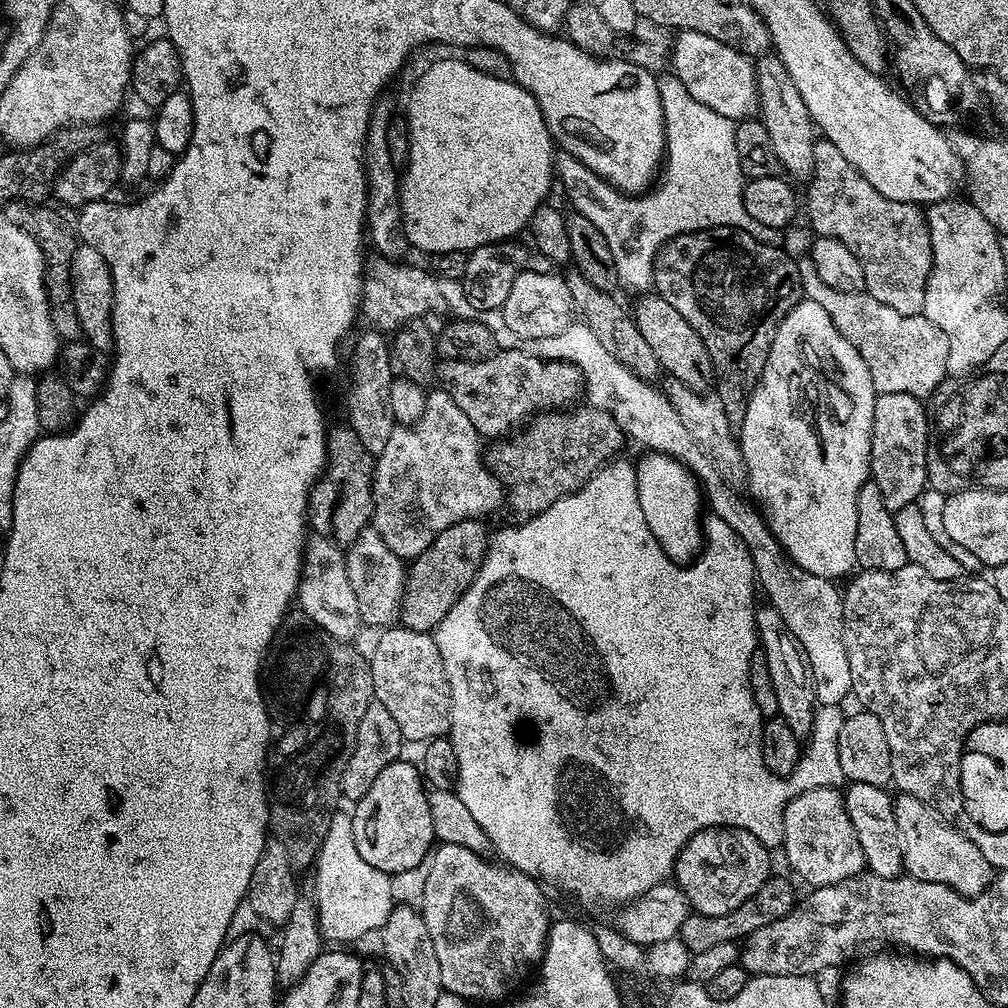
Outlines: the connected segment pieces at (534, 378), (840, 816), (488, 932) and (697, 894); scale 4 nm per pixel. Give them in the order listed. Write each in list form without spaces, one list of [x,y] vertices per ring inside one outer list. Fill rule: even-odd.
[[[520,346],[505,347],[483,360],[441,359],[438,380],[439,376],[444,383],[441,384],[443,391],[448,392],[458,410],[470,418],[476,435],[489,436],[492,442],[507,437],[525,418],[575,405],[584,391],[583,375],[578,366],[566,361],[543,360]]]
[[[839,787],[807,790],[784,807],[782,853],[808,886],[828,887],[865,871],[858,834],[848,817]]]
[[[440,844],[431,853],[425,892],[418,908],[430,930],[438,970],[442,974],[441,989],[461,996],[464,1000],[500,1000],[508,992],[508,980],[520,976],[520,960],[539,961],[548,942],[548,908],[540,893],[537,877],[518,872],[515,868],[491,864],[481,853],[466,850],[464,846]]]
[[[703,828],[682,846],[676,859],[674,882],[686,894],[688,907],[702,916],[738,910],[768,880],[773,871],[769,849],[741,828]]]

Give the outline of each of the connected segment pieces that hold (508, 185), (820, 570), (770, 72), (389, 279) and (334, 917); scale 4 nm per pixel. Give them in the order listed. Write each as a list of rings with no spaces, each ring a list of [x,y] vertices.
[[[467,59],[460,60],[436,60],[416,80],[412,93],[408,96],[408,162],[399,177],[400,188],[400,212],[402,231],[407,243],[414,249],[421,248],[424,252],[435,254],[437,252],[463,252],[472,253],[476,248],[484,244],[508,242],[516,238],[520,231],[527,229],[532,222],[532,215],[545,203],[548,191],[554,184],[554,169],[558,155],[557,145],[552,139],[550,130],[546,126],[546,118],[534,98],[534,94],[527,92],[524,87],[515,80],[503,80],[502,78],[490,78],[490,74],[482,74],[482,70],[474,70],[474,66],[468,64]]]
[[[801,298],[792,309],[782,318],[778,330],[772,339],[772,345],[766,358],[766,366],[762,374],[756,378],[756,385],[752,387],[744,406],[744,418],[738,424],[738,439],[740,453],[748,471],[746,488],[752,491],[752,496],[760,500],[759,511],[767,521],[769,530],[789,556],[799,567],[810,574],[821,576],[824,579],[835,581],[836,576],[847,577],[856,564],[854,554],[854,534],[858,530],[858,490],[870,479],[870,438],[872,437],[872,423],[874,422],[874,402],[877,398],[876,387],[870,378],[870,370],[866,362],[862,362],[862,354],[834,326],[830,314],[818,306],[818,302]]]
[[[774,54],[759,57],[754,67],[758,89],[758,119],[764,123],[770,134],[770,144],[774,146],[774,154],[778,158],[780,168],[793,181],[811,181],[814,170],[814,146],[818,132],[806,110],[806,102],[802,102],[802,94],[798,94],[794,82],[790,82],[786,66],[782,66],[782,62]]]
[[[376,258],[376,261],[367,265],[364,273],[364,291],[360,298],[358,309],[365,325],[385,334],[407,325],[417,316],[423,318],[429,314],[443,313],[444,296],[440,293],[437,277],[424,268],[415,268],[414,265],[404,265],[395,259]]]
[[[333,811],[328,817],[328,829],[316,854],[314,895],[323,939],[328,942],[337,940],[340,943],[337,945],[348,946],[351,940],[360,940],[371,932],[372,935],[379,933],[386,918],[390,918],[394,903],[391,898],[391,875],[374,870],[374,866],[358,854],[358,846],[354,846],[351,815],[340,811]]]

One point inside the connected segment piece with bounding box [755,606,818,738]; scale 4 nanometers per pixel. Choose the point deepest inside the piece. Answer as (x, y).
(789, 672)

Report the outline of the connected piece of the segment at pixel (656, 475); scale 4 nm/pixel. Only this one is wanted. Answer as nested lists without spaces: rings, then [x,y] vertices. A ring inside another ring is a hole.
[[[645,451],[645,456],[635,461],[636,489],[638,490],[638,506],[642,506],[642,518],[646,518],[646,526],[650,526],[650,534],[662,546],[664,553],[677,562],[688,562],[699,553],[702,547],[702,488],[697,478],[672,456],[656,451]]]

